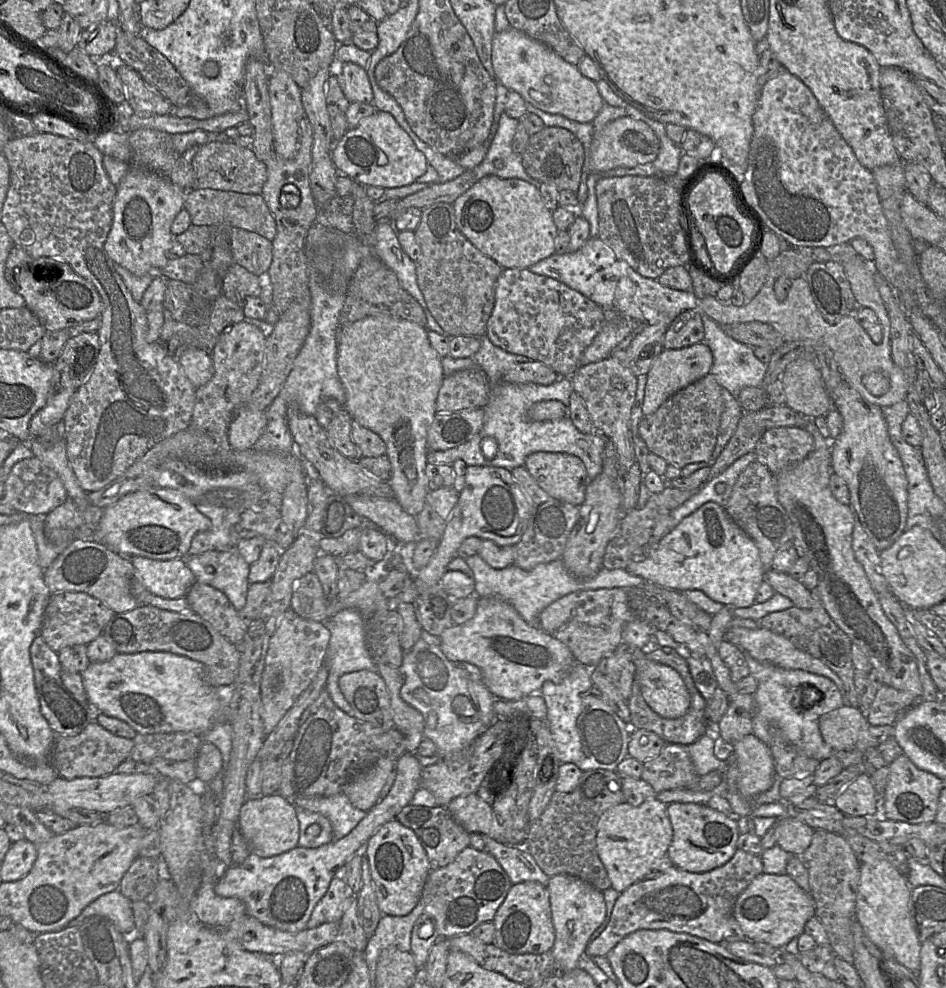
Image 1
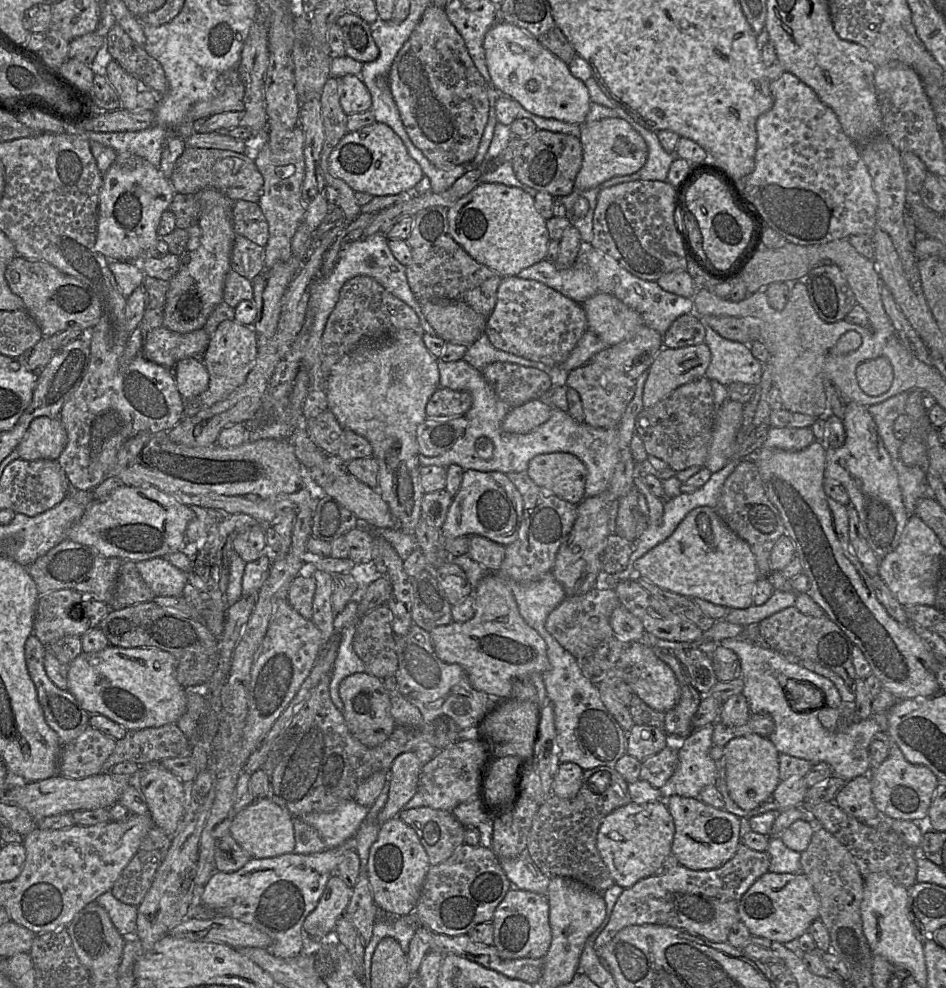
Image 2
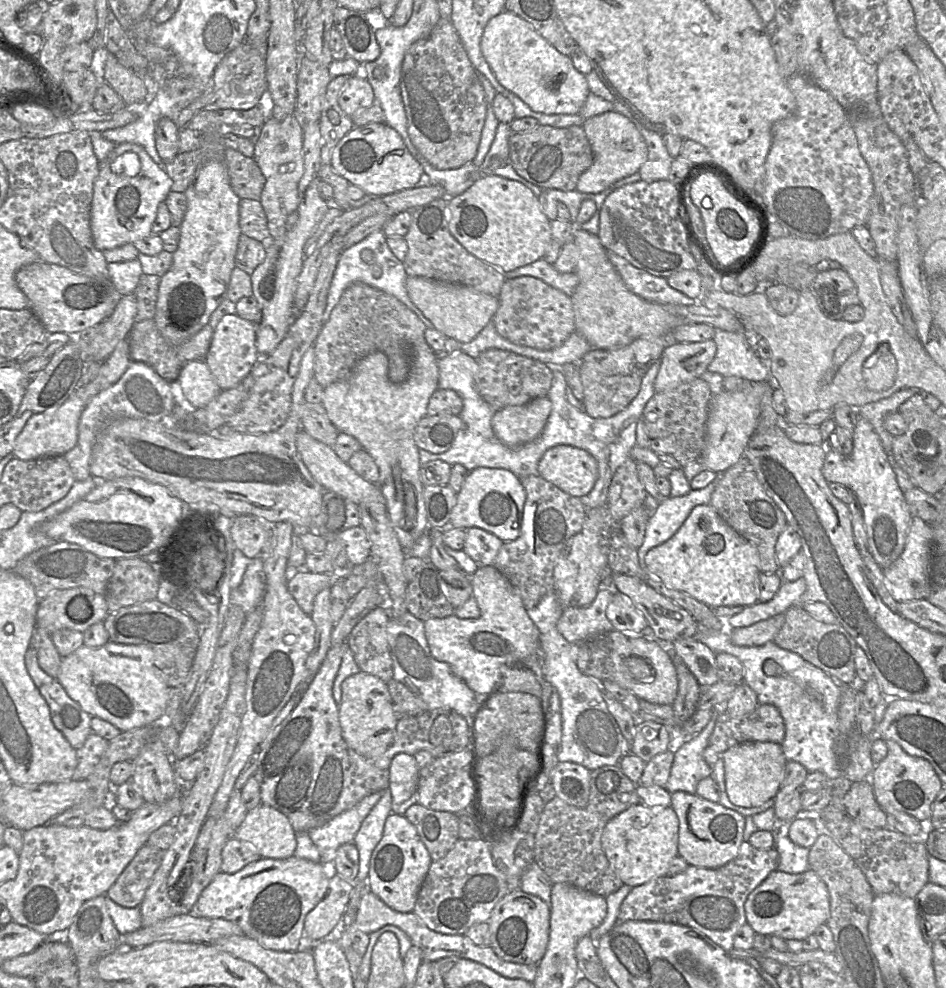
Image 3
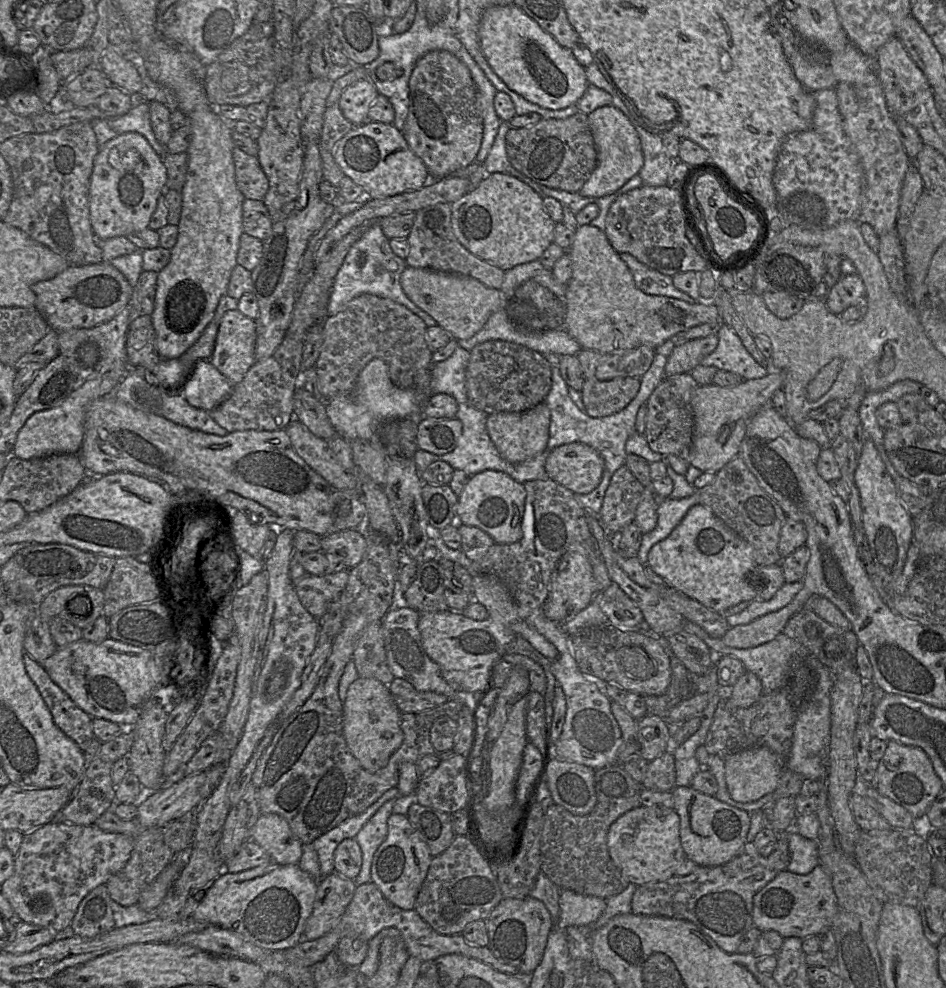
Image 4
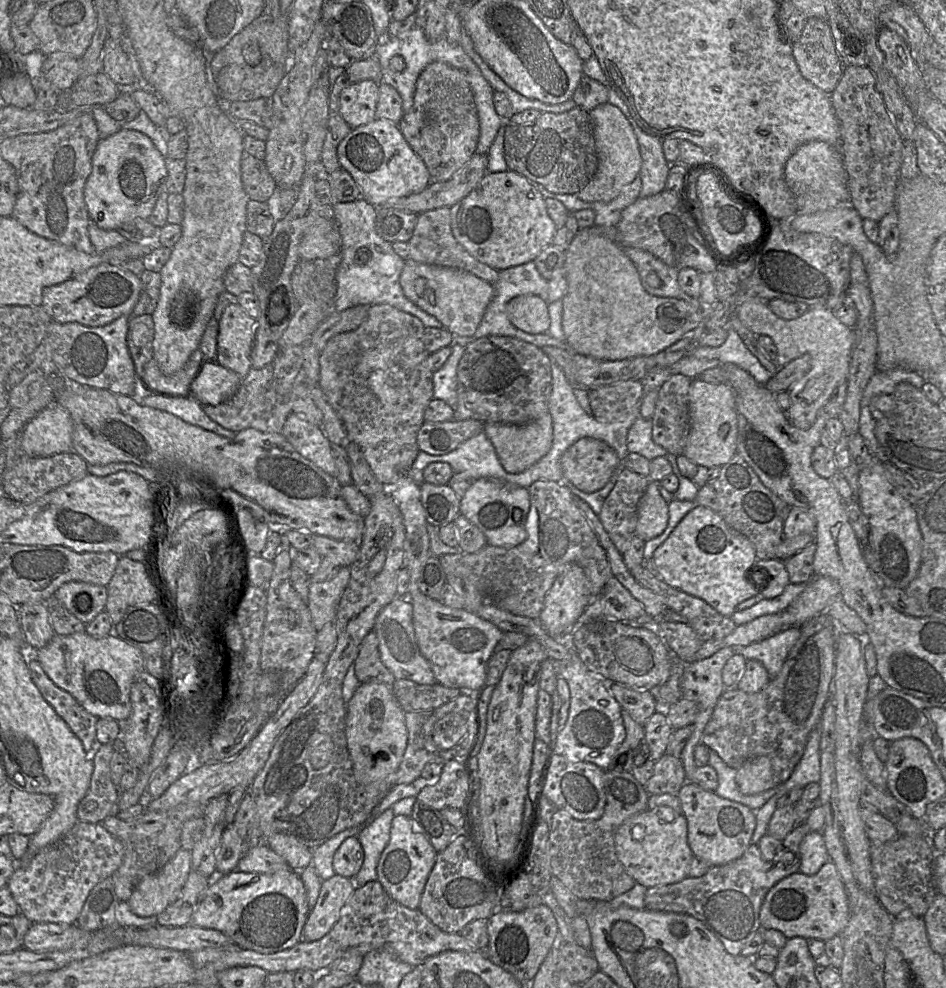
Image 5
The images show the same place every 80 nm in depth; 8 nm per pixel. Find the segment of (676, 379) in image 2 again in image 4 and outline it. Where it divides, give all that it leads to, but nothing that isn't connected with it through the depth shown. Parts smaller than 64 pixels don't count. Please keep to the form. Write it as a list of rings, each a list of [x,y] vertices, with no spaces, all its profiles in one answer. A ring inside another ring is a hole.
[[[716,334],[705,338],[680,341],[667,357],[666,377],[681,373],[690,373],[701,360],[712,353],[718,345]]]

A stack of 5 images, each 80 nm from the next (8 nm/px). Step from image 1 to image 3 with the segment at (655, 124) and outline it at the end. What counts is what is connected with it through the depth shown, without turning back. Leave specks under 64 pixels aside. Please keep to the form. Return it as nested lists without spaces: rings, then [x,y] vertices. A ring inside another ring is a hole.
[[[635,117],[629,119],[643,136],[648,148],[647,160],[639,170],[641,179],[645,182],[668,180],[674,158],[669,155],[662,141],[662,135],[648,130]]]

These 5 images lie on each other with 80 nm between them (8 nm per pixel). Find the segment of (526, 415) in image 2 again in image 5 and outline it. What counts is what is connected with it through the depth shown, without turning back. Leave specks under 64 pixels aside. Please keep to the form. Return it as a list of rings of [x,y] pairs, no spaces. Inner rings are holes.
[[[549,411],[524,425],[487,423],[484,432],[492,442],[503,468],[509,473],[525,471],[544,457],[553,443],[553,421]]]

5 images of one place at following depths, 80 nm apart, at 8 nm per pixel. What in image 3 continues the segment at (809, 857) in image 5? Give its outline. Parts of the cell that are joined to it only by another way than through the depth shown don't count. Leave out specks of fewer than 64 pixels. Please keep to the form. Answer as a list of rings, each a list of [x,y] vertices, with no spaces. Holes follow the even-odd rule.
[[[776,831],[775,834],[774,848],[779,854],[777,870],[790,874],[799,874],[809,870],[809,848],[794,844],[785,832]]]

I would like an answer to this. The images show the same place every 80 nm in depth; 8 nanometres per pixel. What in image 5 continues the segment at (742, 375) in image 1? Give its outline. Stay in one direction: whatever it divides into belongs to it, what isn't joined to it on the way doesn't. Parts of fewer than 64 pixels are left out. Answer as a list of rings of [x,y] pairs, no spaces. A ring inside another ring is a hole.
[[[728,327],[728,335],[723,344],[718,347],[703,346],[695,350],[694,355],[699,358],[717,359],[719,366],[734,364],[746,370],[760,383],[768,382],[772,374],[760,363],[742,341],[739,334]]]

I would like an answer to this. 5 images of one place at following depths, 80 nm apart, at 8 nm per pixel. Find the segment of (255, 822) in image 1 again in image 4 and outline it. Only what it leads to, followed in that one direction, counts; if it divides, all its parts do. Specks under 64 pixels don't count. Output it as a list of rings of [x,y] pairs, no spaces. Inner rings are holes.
[[[275,813],[260,814],[254,826],[249,830],[249,839],[263,848],[277,864],[298,865],[303,853],[303,843],[294,836],[287,821]]]

